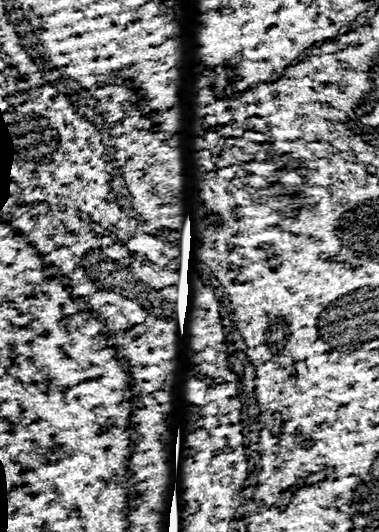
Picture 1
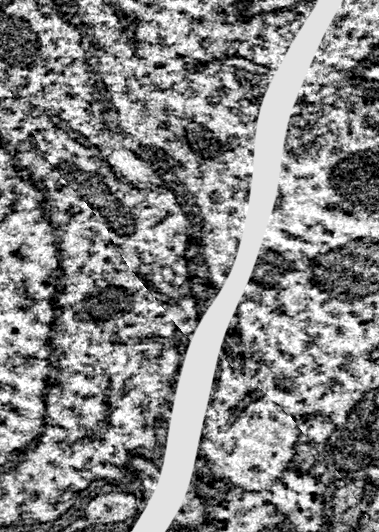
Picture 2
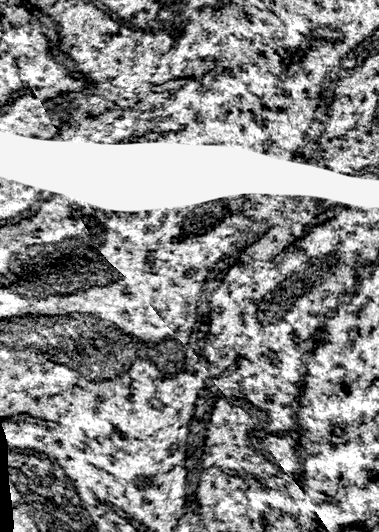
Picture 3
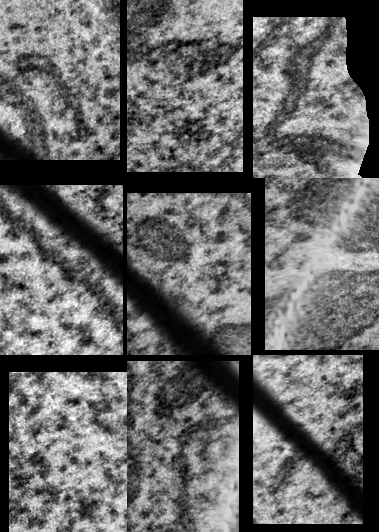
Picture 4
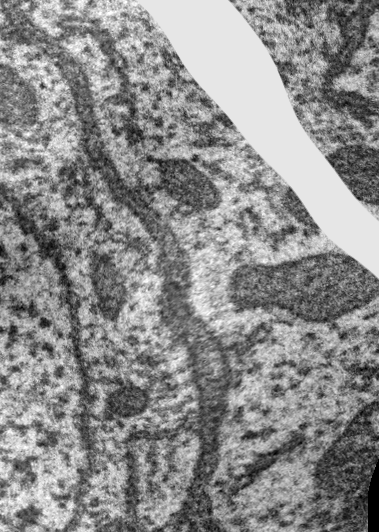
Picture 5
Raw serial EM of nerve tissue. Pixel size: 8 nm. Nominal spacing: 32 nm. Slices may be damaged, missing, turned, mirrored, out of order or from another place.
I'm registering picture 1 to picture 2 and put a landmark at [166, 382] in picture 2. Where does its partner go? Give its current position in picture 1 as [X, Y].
[237, 490]

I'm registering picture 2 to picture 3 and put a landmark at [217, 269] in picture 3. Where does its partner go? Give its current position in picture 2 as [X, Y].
[186, 193]

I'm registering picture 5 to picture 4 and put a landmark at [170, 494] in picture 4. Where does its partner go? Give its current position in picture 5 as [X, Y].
[120, 488]

